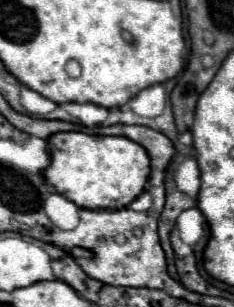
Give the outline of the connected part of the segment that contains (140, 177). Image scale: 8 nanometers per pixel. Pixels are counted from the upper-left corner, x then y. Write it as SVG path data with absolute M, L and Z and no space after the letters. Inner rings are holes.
M60 132L48 138L48 148L52 162L44 172L46 182L80 208L122 210L144 192L144 186L150 178L148 152L124 136Z

